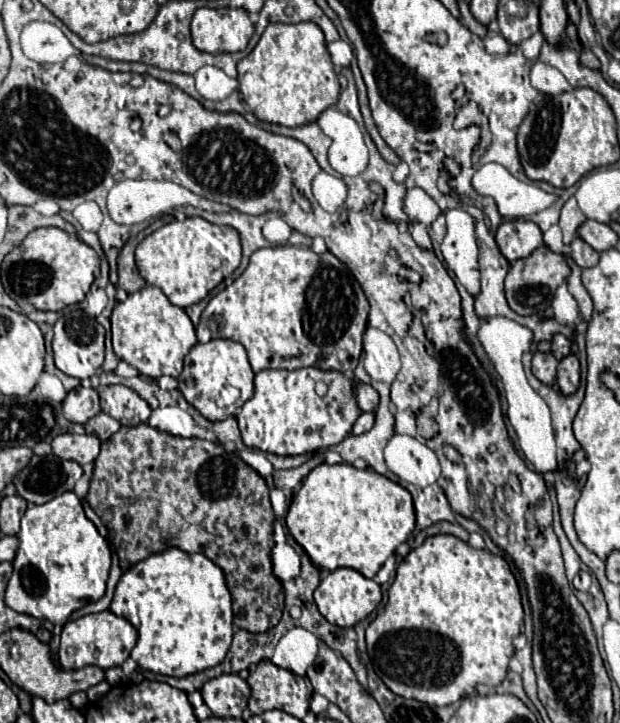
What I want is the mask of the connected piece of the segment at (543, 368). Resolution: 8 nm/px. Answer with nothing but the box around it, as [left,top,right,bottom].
[533,351,559,385]

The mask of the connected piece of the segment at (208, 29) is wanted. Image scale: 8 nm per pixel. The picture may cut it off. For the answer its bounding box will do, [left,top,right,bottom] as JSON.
[191,7,255,53]

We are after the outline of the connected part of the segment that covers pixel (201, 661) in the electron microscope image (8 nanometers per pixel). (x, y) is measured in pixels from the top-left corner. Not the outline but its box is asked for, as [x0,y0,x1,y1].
[110,547,233,677]

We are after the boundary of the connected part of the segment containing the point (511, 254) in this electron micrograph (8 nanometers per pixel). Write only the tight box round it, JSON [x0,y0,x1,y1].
[495,219,543,263]

